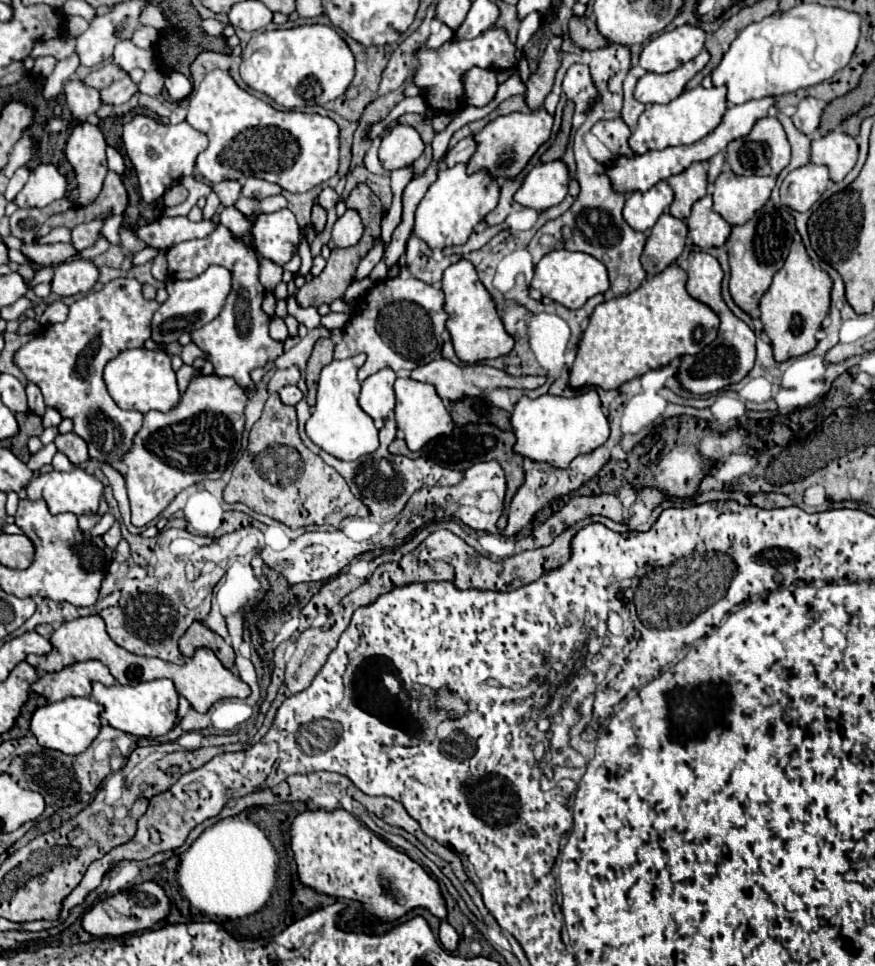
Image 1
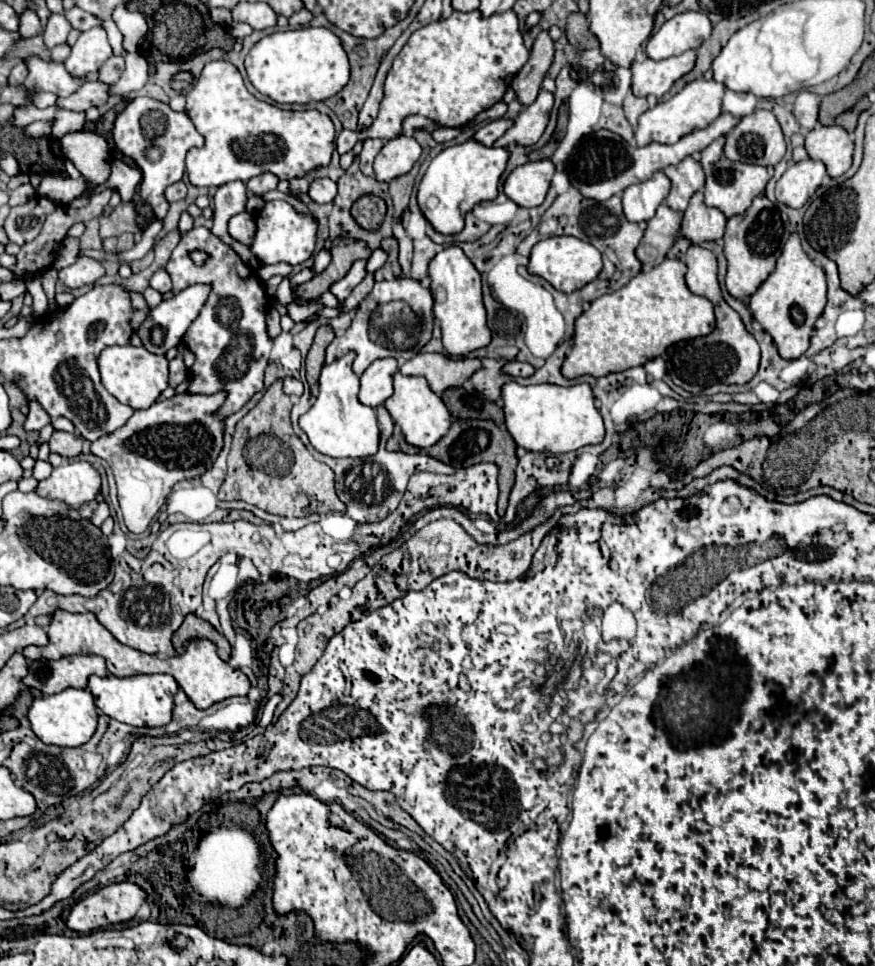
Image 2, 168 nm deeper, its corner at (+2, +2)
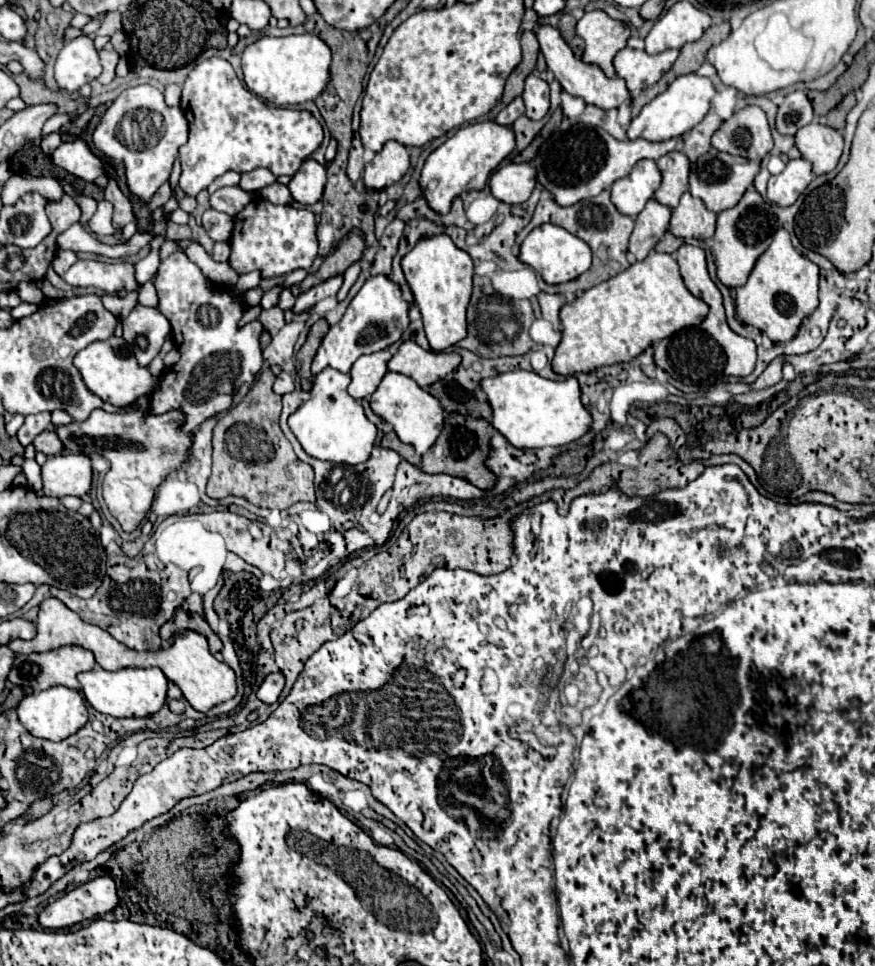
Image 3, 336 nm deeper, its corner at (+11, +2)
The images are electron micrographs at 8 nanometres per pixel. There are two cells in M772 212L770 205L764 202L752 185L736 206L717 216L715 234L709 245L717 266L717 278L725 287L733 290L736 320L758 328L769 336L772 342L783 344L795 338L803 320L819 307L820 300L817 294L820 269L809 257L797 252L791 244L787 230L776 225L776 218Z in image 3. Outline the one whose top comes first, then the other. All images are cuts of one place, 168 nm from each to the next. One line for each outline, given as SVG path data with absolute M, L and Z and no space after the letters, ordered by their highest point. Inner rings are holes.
M752 185L736 206L717 216L715 234L709 241L710 251L715 258L717 278L730 290L747 283L755 263L769 248L775 231L778 231L772 212L770 205L764 202Z
M778 227L772 242L755 263L747 283L733 289L736 320L758 328L776 344L795 338L805 318L819 307L819 266L809 257L797 252L791 244L790 235Z

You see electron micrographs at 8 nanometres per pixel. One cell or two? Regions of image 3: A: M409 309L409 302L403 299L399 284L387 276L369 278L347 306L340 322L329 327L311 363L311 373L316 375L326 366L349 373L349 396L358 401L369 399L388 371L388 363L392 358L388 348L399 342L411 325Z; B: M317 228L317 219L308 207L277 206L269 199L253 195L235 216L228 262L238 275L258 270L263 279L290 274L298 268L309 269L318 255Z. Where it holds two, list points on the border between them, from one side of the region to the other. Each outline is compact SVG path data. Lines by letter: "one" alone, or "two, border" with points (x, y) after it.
A: two, border (388, 349), (361, 355), (352, 364), (348, 372)
B: one

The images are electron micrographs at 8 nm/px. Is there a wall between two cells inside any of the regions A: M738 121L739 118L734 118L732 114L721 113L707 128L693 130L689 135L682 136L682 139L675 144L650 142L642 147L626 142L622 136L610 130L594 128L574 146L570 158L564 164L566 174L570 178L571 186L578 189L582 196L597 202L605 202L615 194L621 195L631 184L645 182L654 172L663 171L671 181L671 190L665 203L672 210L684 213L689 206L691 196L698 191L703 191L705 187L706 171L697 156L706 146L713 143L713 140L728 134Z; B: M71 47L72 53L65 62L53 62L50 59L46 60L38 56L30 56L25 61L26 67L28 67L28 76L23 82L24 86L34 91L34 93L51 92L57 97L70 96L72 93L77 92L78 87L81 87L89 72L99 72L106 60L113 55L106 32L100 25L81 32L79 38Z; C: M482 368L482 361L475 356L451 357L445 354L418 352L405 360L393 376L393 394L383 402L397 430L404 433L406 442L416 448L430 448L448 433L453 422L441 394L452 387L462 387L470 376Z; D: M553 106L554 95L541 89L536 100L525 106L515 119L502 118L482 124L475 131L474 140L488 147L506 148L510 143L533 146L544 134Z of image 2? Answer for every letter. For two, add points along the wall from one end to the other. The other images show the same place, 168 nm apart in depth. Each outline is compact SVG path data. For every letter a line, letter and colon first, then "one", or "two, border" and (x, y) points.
A: two, border (696, 157), (694, 155), (686, 155), (676, 163), (667, 165), (662, 170)
B: two, border (63, 62), (65, 69), (70, 74), (83, 80)
C: two, border (399, 372), (406, 375), (423, 377), (429, 387), (440, 395)
D: two, border (515, 119), (513, 124), (492, 144)

